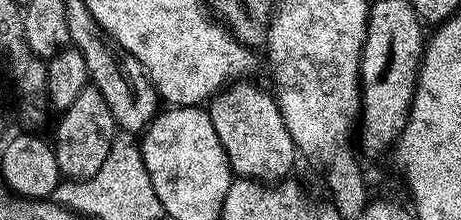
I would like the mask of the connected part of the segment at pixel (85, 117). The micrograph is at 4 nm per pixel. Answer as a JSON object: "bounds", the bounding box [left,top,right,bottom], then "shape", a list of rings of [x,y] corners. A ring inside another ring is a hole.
{"bounds":[53,85,117,180],"shape":[[[88,85],[71,107],[62,114],[57,127],[53,146],[60,174],[70,180],[90,179],[96,175],[109,155],[112,139],[117,128],[111,115],[106,114],[106,107],[100,93],[93,85]]]}

